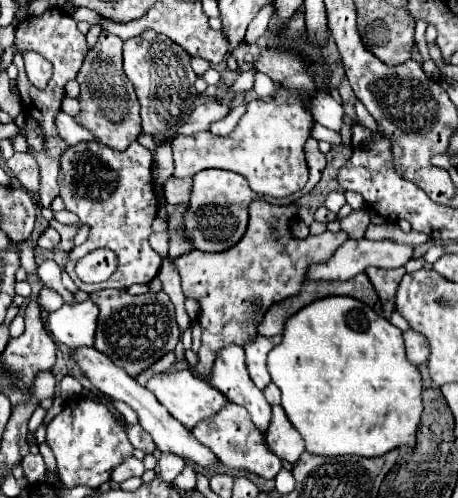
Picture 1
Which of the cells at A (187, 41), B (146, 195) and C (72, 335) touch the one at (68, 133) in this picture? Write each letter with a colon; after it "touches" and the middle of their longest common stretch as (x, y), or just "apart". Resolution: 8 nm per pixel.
A: apart
B: touches (81, 141)
C: apart

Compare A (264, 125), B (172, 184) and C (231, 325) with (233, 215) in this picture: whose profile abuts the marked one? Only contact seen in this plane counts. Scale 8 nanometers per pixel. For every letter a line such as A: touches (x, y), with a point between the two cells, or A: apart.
A: touches (230, 171)
B: touches (191, 192)
C: touches (238, 240)

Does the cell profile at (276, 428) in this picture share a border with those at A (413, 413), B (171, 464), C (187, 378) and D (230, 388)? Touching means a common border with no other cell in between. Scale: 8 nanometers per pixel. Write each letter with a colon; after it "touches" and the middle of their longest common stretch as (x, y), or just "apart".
A: touches (292, 426)
B: apart
C: apart
D: touches (270, 420)

